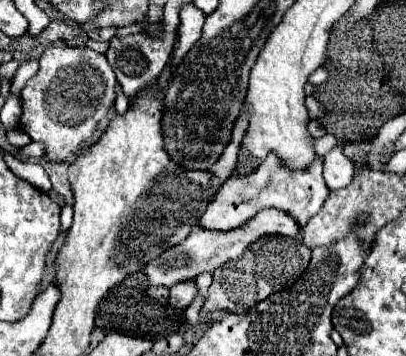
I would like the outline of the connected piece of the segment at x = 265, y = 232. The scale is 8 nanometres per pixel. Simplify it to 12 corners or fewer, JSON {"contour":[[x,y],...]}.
{"contour":[[266,208],[240,228],[190,236],[146,266],[152,286],[174,286],[238,260],[262,236],[298,224]]}

